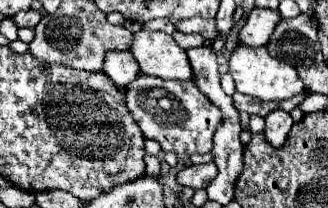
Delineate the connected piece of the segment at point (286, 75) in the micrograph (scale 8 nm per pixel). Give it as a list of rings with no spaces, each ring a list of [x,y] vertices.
[[[237,45],[237,49],[233,51],[233,55],[229,59],[229,71],[235,79],[239,93],[249,95],[249,97],[257,97],[261,101],[291,99],[291,97],[297,97],[297,95],[307,95],[307,89],[303,87],[303,81],[299,79],[295,67],[271,57],[265,47],[255,49],[255,47]]]

